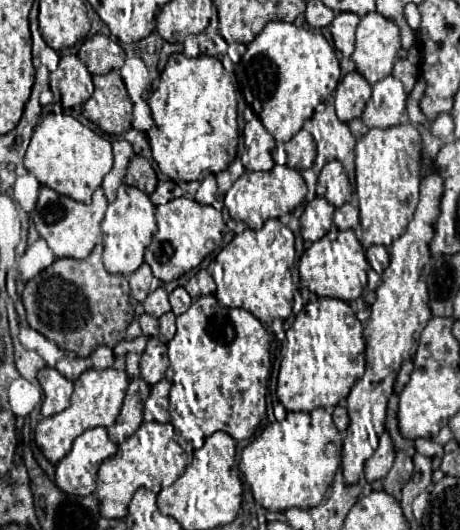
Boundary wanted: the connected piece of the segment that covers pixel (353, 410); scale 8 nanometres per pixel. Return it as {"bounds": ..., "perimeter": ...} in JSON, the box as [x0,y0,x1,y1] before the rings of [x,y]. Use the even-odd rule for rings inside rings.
{"bounds":[343,173,443,485],"perimeter":[[[427,173],[423,183],[421,183],[421,201],[417,205],[417,211],[413,215],[413,221],[407,225],[405,235],[401,235],[399,239],[395,239],[389,248],[390,263],[381,275],[382,282],[379,289],[375,291],[377,299],[371,305],[371,317],[367,321],[367,327],[363,329],[363,337],[365,337],[365,361],[367,361],[367,369],[365,375],[361,379],[357,379],[357,383],[353,385],[347,397],[347,412],[351,423],[347,429],[347,437],[343,443],[343,477],[345,477],[345,485],[355,485],[361,481],[363,477],[363,469],[365,469],[365,461],[375,453],[377,449],[377,441],[379,441],[380,429],[376,425],[383,425],[387,418],[387,405],[389,395],[393,393],[393,385],[399,373],[399,367],[403,363],[405,357],[411,357],[412,351],[416,351],[419,345],[419,335],[425,329],[427,321],[431,319],[431,309],[427,305],[427,273],[431,271],[431,253],[429,253],[429,241],[433,237],[433,223],[439,215],[439,197],[443,191],[443,179],[437,173]]]}

